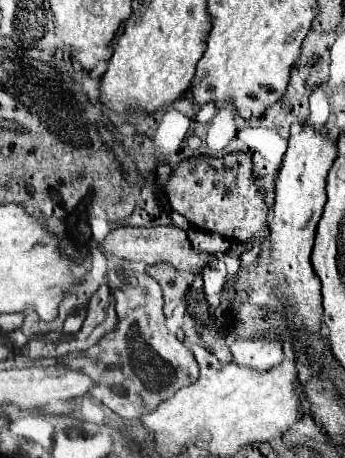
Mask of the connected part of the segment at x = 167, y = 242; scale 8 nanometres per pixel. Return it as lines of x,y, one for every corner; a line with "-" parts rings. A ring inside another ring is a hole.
125,226
125,228
117,228
117,230
109,232
107,238
101,240
99,250
101,250
101,254
107,260
111,260
111,258
137,260
137,262
143,262
147,266
153,266
153,264
159,264
159,262
169,262
177,270
191,272
195,276
199,276
201,270
207,264
187,244
187,232
181,230
181,228
177,228
177,226
169,226
169,228
167,226
157,226
157,228
133,228
133,226

